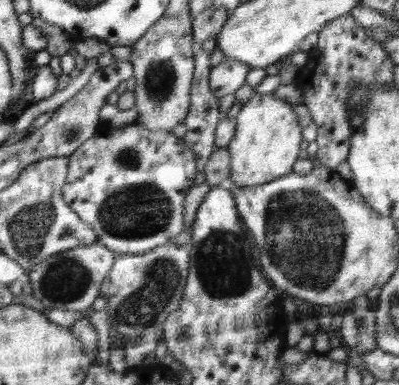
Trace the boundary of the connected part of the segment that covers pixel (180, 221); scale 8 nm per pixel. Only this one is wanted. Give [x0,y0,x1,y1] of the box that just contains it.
[64,122,198,255]

